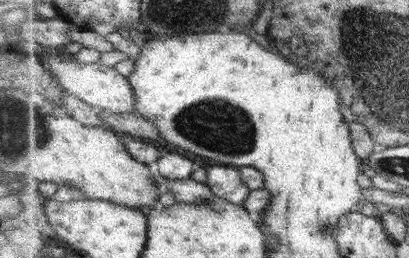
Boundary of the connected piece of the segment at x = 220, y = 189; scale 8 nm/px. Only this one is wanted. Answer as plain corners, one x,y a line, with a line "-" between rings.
220,165
205,168
205,182
214,194
237,205
242,205
252,192
235,166

